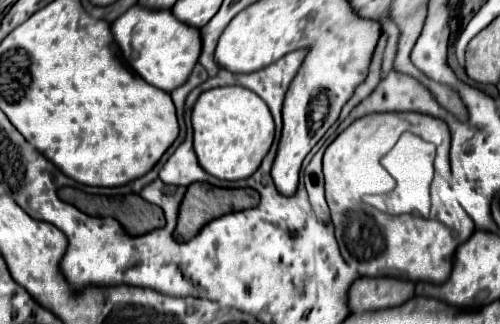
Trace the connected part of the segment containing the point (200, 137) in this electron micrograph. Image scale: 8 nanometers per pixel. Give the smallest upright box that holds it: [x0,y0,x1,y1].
[192,86,274,180]

